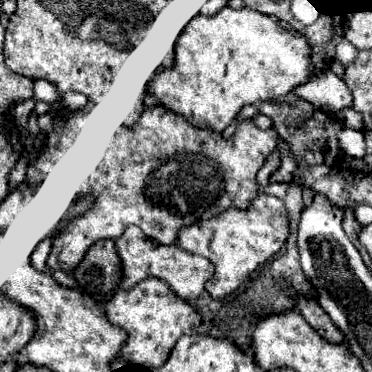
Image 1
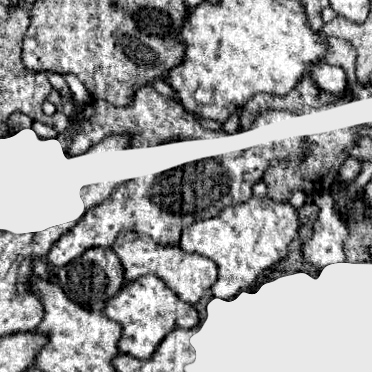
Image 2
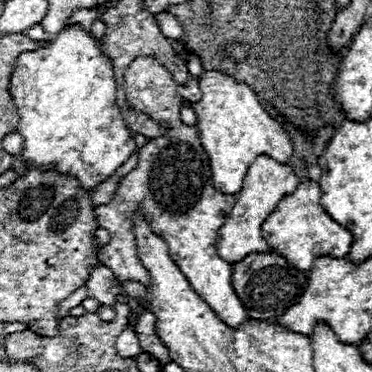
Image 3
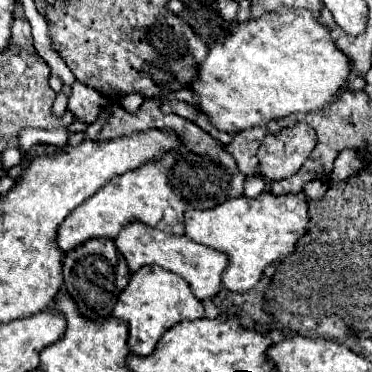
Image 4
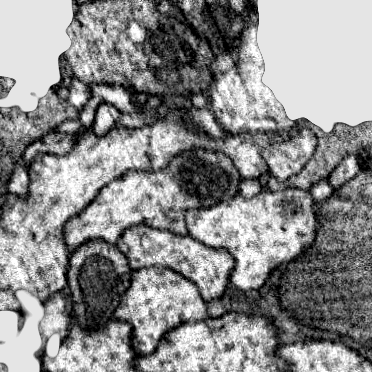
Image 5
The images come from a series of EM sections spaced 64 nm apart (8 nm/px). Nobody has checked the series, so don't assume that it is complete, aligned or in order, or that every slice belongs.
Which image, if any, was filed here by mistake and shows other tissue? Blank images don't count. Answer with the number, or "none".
none

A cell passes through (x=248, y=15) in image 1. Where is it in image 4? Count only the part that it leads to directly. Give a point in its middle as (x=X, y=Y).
(x=259, y=70)

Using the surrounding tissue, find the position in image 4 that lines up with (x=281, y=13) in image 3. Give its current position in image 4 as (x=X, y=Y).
(x=364, y=271)

